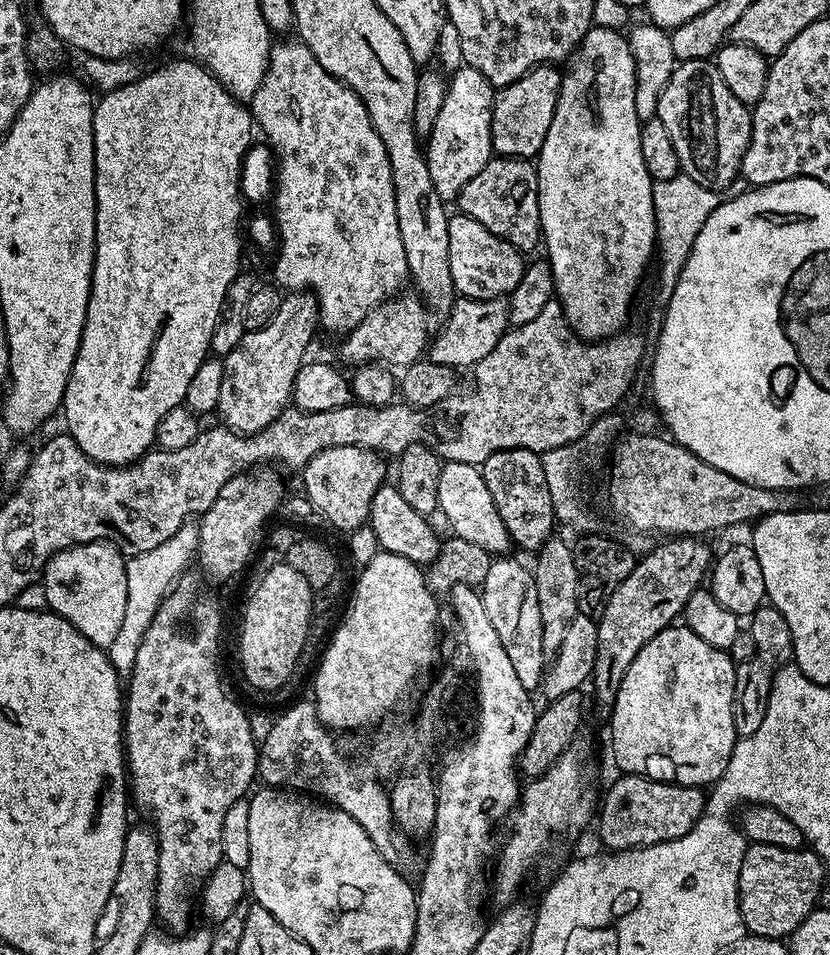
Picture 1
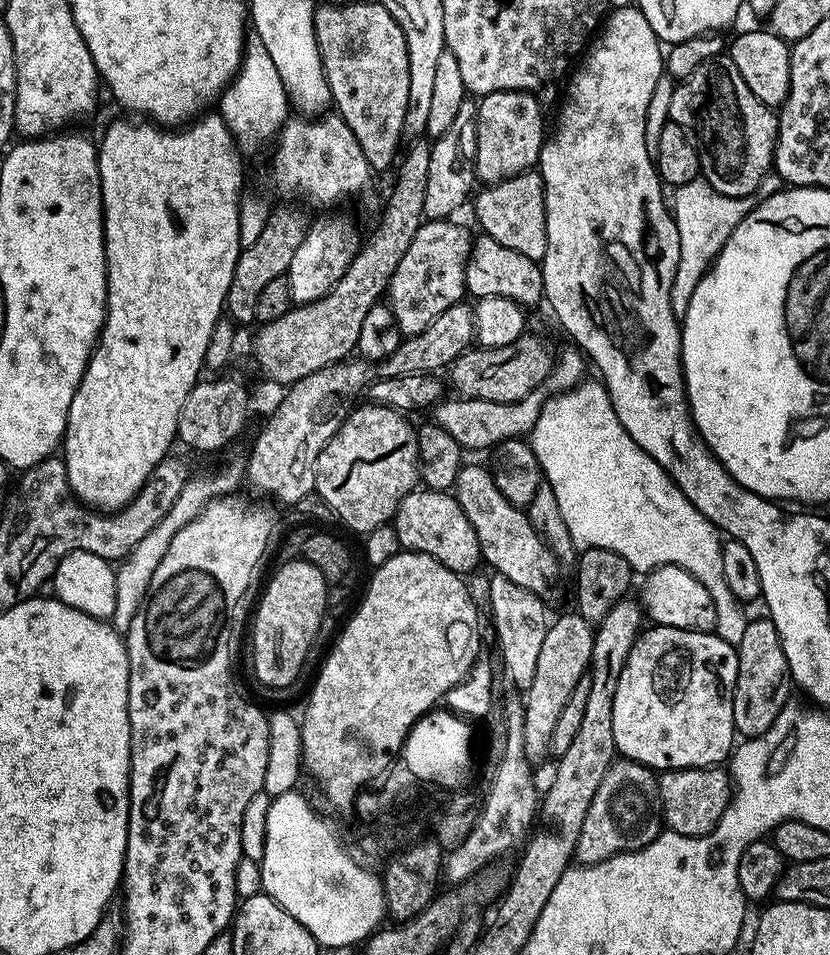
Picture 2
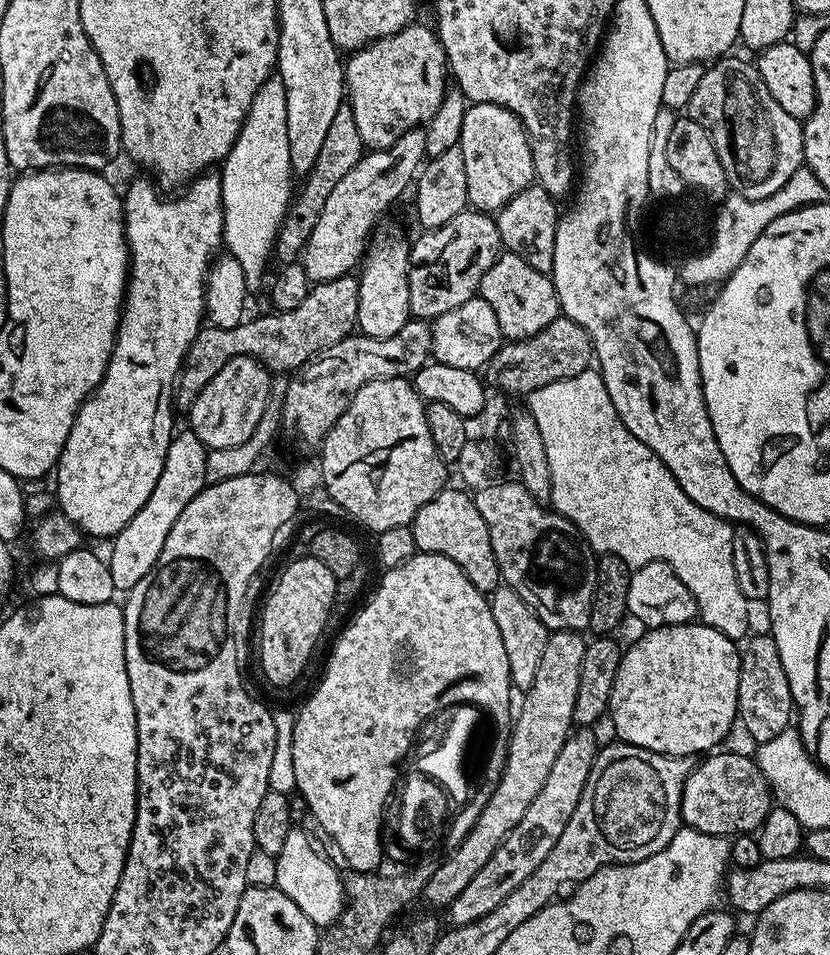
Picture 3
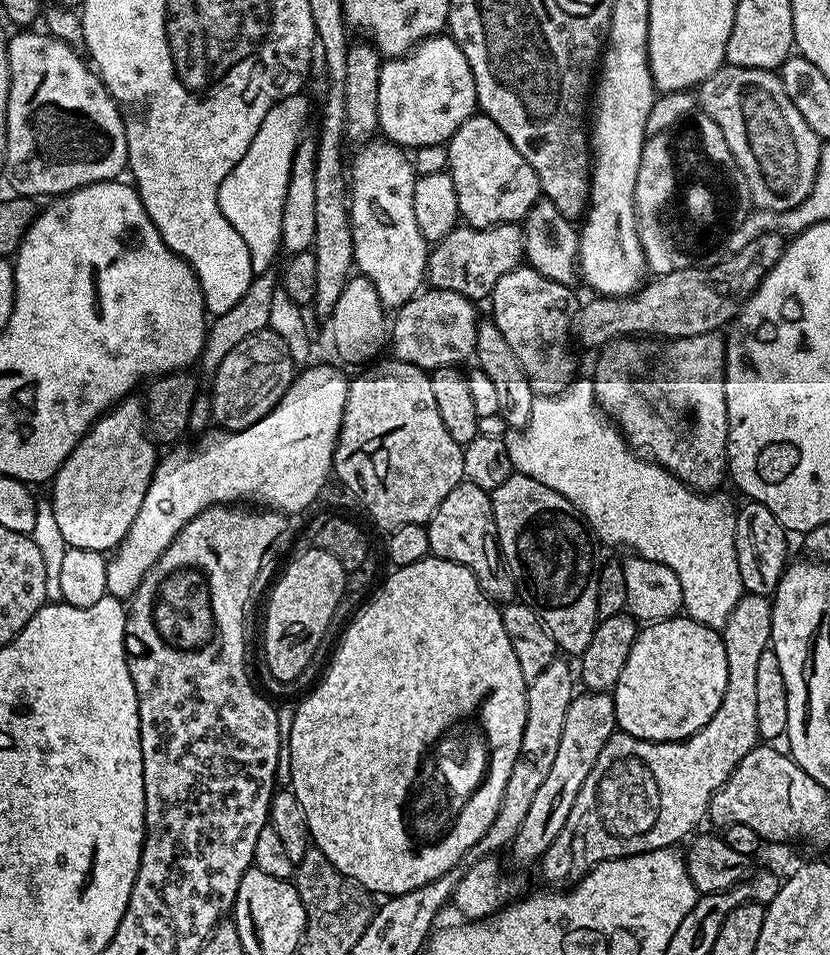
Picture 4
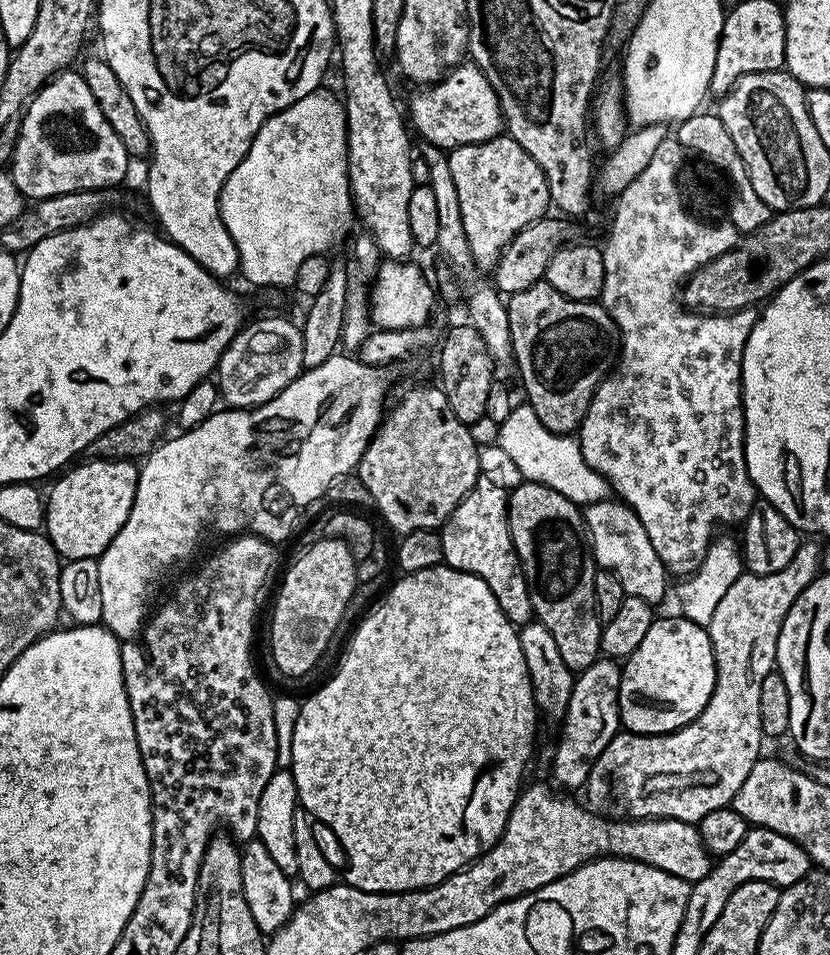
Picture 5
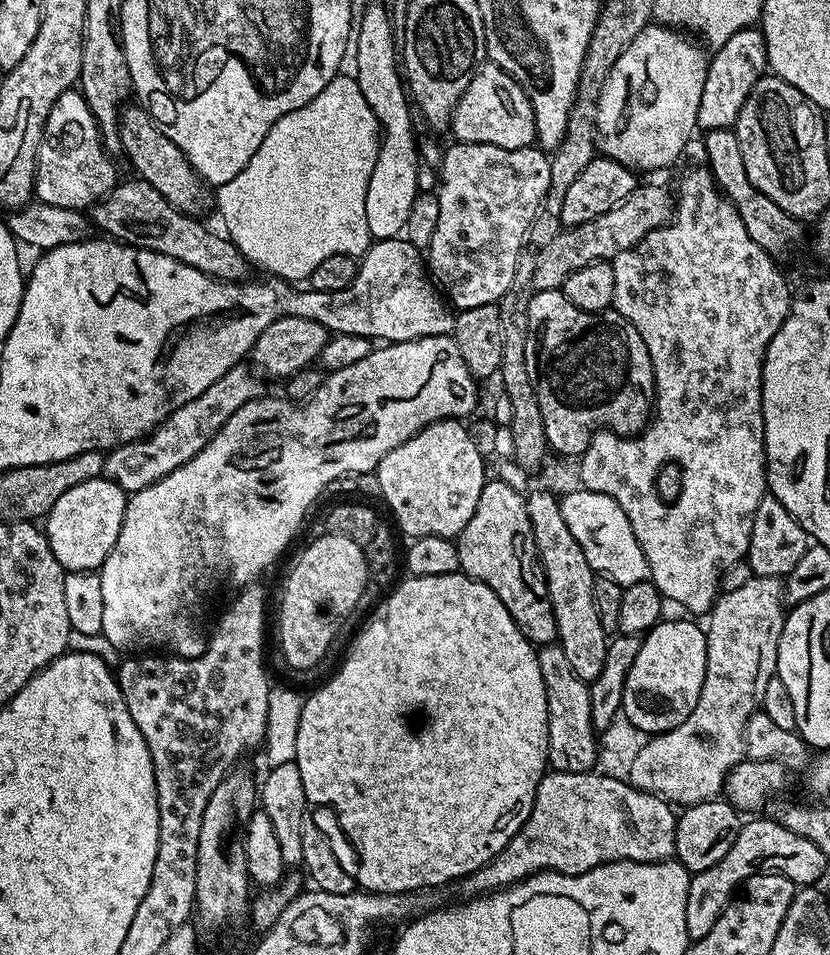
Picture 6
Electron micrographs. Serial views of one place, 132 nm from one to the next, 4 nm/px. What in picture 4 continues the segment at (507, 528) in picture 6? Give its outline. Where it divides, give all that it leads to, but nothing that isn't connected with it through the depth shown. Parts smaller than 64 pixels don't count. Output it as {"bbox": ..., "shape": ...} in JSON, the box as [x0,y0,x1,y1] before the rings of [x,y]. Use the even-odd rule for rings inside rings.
{"bbox":[426,479,518,606],"shape":[[[465,479],[446,498],[442,506],[428,519],[426,525],[430,534],[430,553],[437,560],[449,560],[466,566],[474,574],[480,591],[497,606],[513,603],[518,596],[518,585],[512,577],[496,540],[496,523],[490,492]]]}

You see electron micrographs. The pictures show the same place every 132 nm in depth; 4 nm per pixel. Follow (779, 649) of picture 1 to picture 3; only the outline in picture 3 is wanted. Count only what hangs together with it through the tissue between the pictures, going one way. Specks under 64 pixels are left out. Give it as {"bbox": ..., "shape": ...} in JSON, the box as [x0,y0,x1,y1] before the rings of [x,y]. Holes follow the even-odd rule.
{"bbox":[736,634,794,745],"shape":[[[771,634],[764,636],[749,635],[740,648],[740,673],[738,674],[738,706],[736,707],[739,723],[744,723],[748,736],[756,740],[757,745],[770,742],[770,738],[778,738],[782,730],[790,727],[794,720],[794,705],[790,694],[790,678],[786,678],[786,666],[782,666],[782,654],[778,654],[778,646]]]}

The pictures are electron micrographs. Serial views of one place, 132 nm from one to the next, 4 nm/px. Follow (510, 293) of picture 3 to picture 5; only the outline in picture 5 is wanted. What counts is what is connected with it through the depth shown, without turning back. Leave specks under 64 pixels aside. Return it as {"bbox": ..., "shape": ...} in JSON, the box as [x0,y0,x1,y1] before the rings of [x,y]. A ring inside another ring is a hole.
{"bbox":[507,282,614,434],"shape":[[[541,282],[530,286],[521,292],[513,292],[507,297],[508,317],[510,318],[510,338],[512,339],[512,355],[514,357],[515,367],[520,367],[520,380],[524,383],[524,392],[527,403],[531,404],[534,414],[538,414],[538,418],[542,422],[542,426],[546,426],[546,430],[558,432],[561,434],[572,434],[579,429],[580,424],[584,421],[586,410],[592,401],[592,394],[598,385],[604,381],[604,377],[610,371],[610,365],[614,360],[614,352],[608,347],[614,344],[614,325],[612,317],[605,310],[603,304],[599,302],[589,302],[587,300],[571,300],[562,294],[558,294],[558,290],[554,290],[554,286],[550,286],[547,282]]]}

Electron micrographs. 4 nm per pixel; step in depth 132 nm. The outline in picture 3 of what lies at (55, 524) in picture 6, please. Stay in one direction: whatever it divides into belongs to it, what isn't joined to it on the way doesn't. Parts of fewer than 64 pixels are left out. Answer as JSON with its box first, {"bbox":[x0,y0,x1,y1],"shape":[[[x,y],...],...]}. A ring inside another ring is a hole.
{"bbox":[54,175,224,537],"shape":[[[219,175],[197,176],[184,190],[188,192],[173,200],[168,197],[171,195],[161,191],[151,179],[148,180],[136,180],[122,192],[124,236],[128,239],[130,263],[116,345],[112,347],[100,385],[78,410],[54,469],[55,503],[59,511],[70,518],[70,522],[80,527],[85,537],[117,536],[142,510],[154,491],[174,435],[172,412],[176,381],[180,379],[180,368],[184,365],[188,348],[206,320],[204,290],[210,261],[224,244],[224,203]]]}

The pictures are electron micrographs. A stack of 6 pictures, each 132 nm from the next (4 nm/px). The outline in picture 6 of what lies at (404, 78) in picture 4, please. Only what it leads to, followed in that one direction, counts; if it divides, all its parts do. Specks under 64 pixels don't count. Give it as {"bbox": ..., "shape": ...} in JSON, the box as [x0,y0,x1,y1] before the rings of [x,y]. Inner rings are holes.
{"bbox":[450,62,537,150],"shape":[[[491,62],[481,64],[470,86],[466,86],[466,94],[452,112],[450,132],[461,144],[489,144],[506,150],[530,148],[537,143],[536,115],[524,87]]]}

